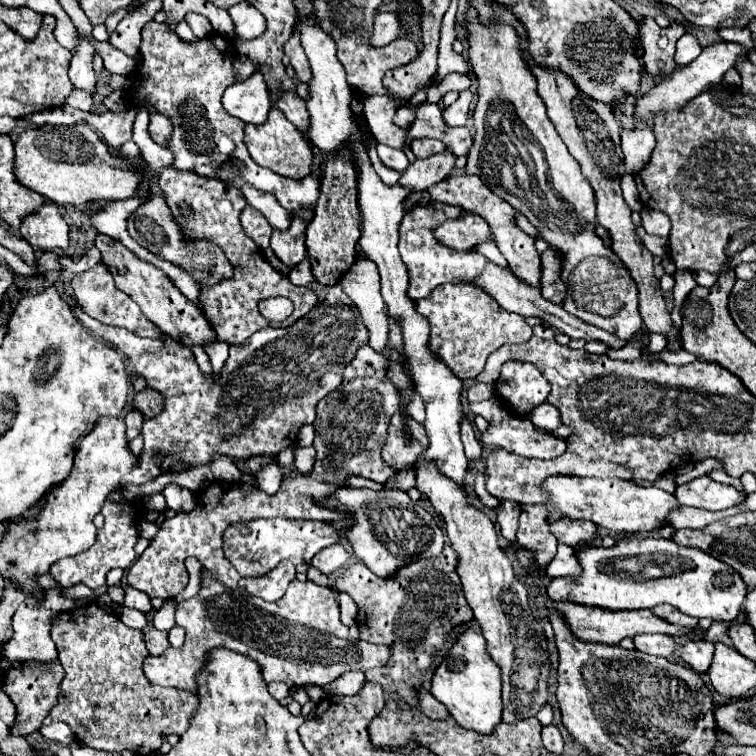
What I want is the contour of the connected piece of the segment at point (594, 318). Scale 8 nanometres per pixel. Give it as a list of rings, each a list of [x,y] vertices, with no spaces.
[[[631,286],[629,294],[627,294],[627,302],[619,310],[619,314],[615,314],[611,318],[601,318],[599,314],[593,314],[593,312],[587,312],[587,310],[581,310],[581,308],[569,308],[569,312],[575,314],[577,318],[585,320],[587,324],[603,328],[603,330],[607,330],[607,332],[611,332],[611,334],[615,334],[623,340],[629,340],[643,326],[641,314],[637,310],[637,290],[635,290],[635,286]]]

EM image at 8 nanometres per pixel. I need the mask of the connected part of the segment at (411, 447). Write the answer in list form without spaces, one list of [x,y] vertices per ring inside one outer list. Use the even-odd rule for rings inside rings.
[[[393,414],[389,420],[389,430],[387,430],[387,442],[383,446],[383,462],[389,468],[395,468],[397,472],[409,468],[417,457],[427,448],[427,434],[423,430],[421,424],[417,424],[415,420],[411,420],[409,428],[413,434],[411,444],[405,442],[403,438],[403,416]]]

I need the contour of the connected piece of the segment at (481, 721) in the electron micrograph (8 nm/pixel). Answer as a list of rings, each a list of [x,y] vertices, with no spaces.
[[[467,630],[459,636],[457,644],[447,652],[445,660],[435,670],[431,682],[431,694],[443,702],[455,722],[467,730],[475,730],[483,736],[495,732],[495,728],[503,722],[503,700],[501,700],[501,668],[487,656],[487,642],[481,634]]]

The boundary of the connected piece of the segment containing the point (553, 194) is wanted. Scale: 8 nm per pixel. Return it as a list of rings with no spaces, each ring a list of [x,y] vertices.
[[[467,6],[465,10],[465,26],[467,26],[467,52],[469,62],[473,66],[473,72],[479,80],[479,100],[473,114],[475,120],[475,146],[469,150],[467,160],[467,174],[477,174],[481,180],[505,202],[509,202],[513,208],[517,208],[521,214],[527,216],[527,220],[537,226],[541,232],[541,238],[547,240],[551,246],[555,246],[563,256],[563,270],[573,272],[573,266],[585,260],[587,256],[609,256],[609,248],[605,248],[603,240],[595,234],[595,192],[591,184],[581,174],[579,162],[569,154],[567,146],[563,144],[559,132],[555,132],[555,126],[551,124],[547,116],[547,108],[537,94],[537,80],[523,56],[521,50],[521,38],[511,24],[501,24],[497,20],[491,20],[491,24],[479,22],[479,12],[473,6]]]

